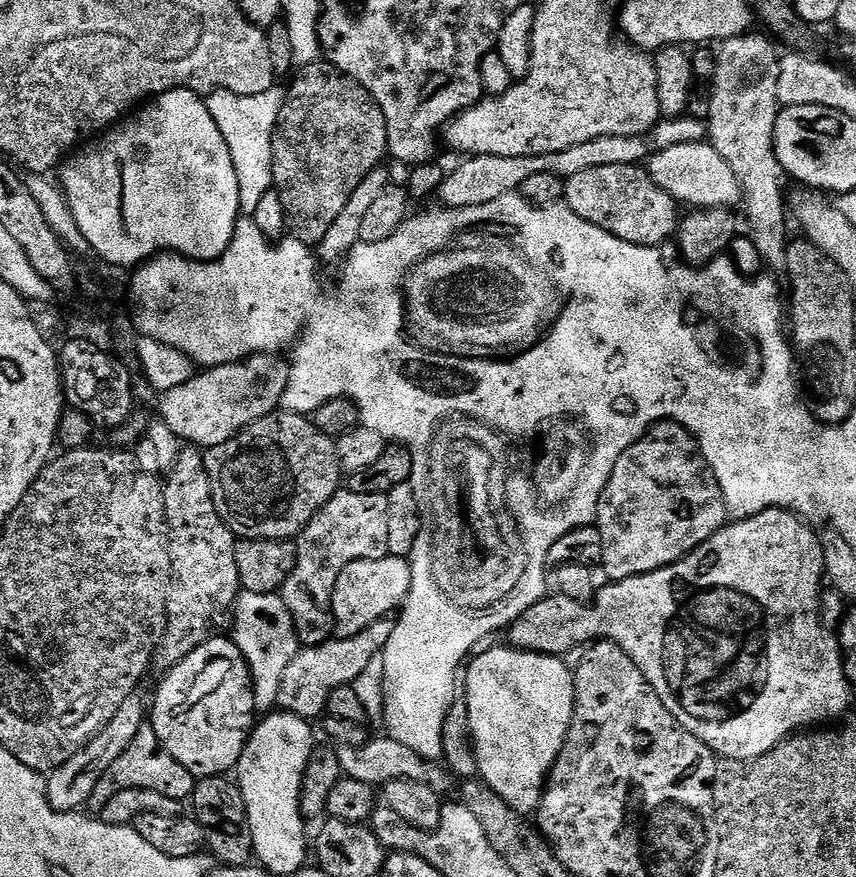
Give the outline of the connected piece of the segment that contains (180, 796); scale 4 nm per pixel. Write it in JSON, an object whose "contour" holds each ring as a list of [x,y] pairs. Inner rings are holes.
{"contour":[[[146,722],[142,730],[138,730],[134,742],[126,746],[122,758],[118,758],[118,762],[114,762],[114,766],[110,766],[106,774],[102,774],[98,786],[94,786],[90,804],[91,807],[94,806],[93,809],[99,810],[106,806],[106,802],[110,802],[110,798],[114,798],[114,794],[118,794],[118,790],[134,790],[135,788],[154,790],[154,794],[166,794],[166,798],[187,801],[197,783],[197,777],[192,776],[190,770],[186,770],[186,766],[182,766],[182,762],[178,762],[178,758],[170,754],[170,750],[166,750],[162,742],[158,742],[158,734],[154,734],[151,723]]]}

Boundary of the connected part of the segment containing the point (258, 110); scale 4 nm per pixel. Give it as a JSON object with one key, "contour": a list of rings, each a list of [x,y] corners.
{"contour":[[[273,86],[265,94],[256,95],[238,95],[227,88],[220,88],[206,100],[211,116],[218,123],[231,150],[235,173],[238,174],[241,213],[246,216],[255,215],[258,203],[275,185],[273,138],[286,99],[285,91],[279,88]]]}

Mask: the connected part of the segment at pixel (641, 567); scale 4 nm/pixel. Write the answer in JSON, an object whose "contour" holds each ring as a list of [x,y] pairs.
{"contour":[[[660,420],[614,462],[614,470],[600,495],[594,523],[602,534],[602,571],[609,581],[615,582],[662,570],[702,546],[728,519],[724,495],[700,453],[700,443],[682,425]]]}

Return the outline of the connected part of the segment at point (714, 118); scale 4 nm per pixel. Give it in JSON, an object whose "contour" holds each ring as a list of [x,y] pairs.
{"contour":[[[752,30],[719,45],[716,76],[710,81],[712,105],[706,130],[712,147],[730,162],[740,179],[746,204],[748,200],[748,220],[752,223],[750,237],[758,253],[769,269],[784,270],[788,267],[790,243],[783,188],[786,173],[776,156],[776,120],[782,111],[779,94],[782,52],[776,49],[775,39],[765,36]]]}

